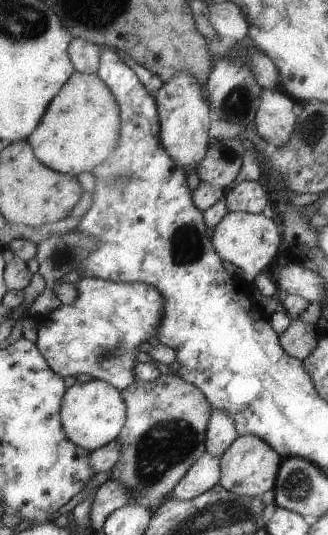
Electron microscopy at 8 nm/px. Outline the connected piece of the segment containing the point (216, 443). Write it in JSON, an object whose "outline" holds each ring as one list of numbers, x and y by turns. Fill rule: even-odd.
{"outline":[[215,407,210,408,210,418,205,433,206,451,216,457,219,457,238,435,230,416]]}

